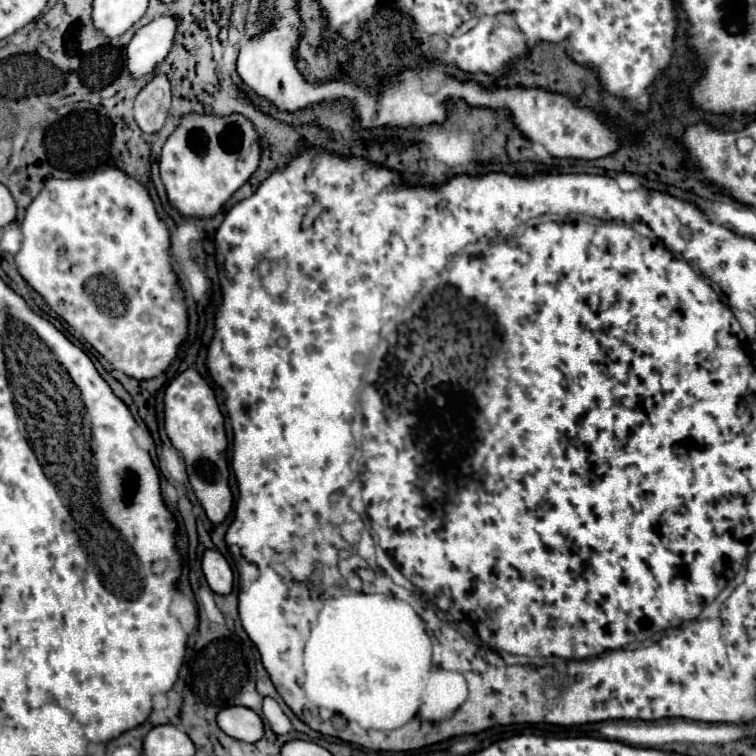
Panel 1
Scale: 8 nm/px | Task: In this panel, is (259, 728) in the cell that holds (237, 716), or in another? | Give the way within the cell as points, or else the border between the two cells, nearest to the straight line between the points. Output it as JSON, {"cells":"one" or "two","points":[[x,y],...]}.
{"cells":"one","points":[[248,728]]}

